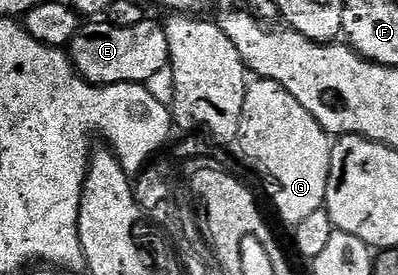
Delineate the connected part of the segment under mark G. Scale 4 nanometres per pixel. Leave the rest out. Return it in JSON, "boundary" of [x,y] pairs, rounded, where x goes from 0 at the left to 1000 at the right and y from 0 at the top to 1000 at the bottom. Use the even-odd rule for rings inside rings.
{"boundary":[[[638,284],[618,313],[595,520],[608,556],[676,647],[676,695],[711,807],[741,818],[814,756],[837,553],[832,495],[711,309]]]}

